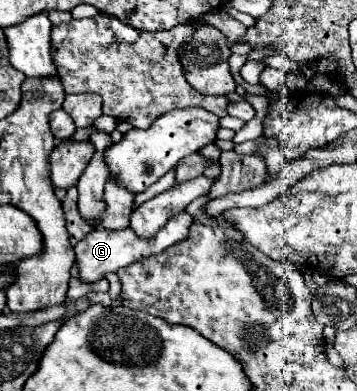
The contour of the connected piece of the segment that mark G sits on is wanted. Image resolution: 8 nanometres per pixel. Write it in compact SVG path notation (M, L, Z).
M179 212L177 216L173 216L155 236L151 238L143 238L137 236L131 228L125 230L91 230L77 246L77 264L79 264L79 274L83 282L97 282L101 280L105 274L109 272L117 272L119 268L125 268L133 262L137 262L139 258L151 256L151 254L159 254L163 250L167 250L173 244L183 242L189 236L189 228L195 222L195 218L187 212Z

